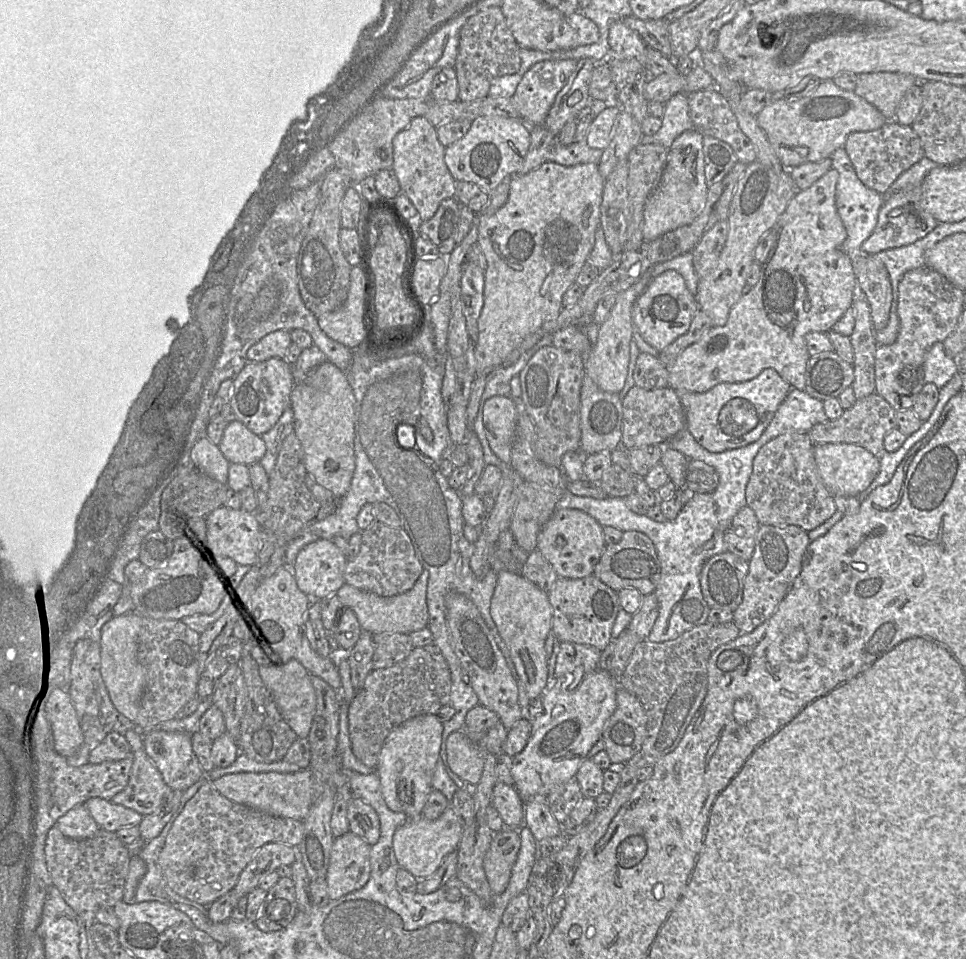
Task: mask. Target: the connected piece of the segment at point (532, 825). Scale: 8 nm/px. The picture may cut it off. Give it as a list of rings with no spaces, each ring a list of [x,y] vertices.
[[[535,797],[524,802],[523,825],[530,829],[539,844],[563,833],[562,825],[552,815],[546,797]]]

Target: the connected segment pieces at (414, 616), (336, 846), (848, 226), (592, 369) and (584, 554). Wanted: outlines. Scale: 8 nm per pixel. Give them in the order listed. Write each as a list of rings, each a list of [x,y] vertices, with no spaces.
[[[424,569],[410,590],[394,596],[379,596],[344,583],[337,591],[337,596],[344,606],[355,612],[362,630],[372,634],[410,634],[428,626],[429,615],[426,599],[428,578],[428,571]]]
[[[348,831],[334,838],[326,873],[331,900],[362,888],[370,876],[370,850],[364,839]]]
[[[844,147],[838,148],[832,154],[831,159],[832,168],[839,173],[835,194],[837,212],[847,232],[847,237],[843,243],[843,251],[852,261],[855,270],[856,258],[865,254],[862,250],[862,244],[875,230],[884,198],[883,195],[868,188],[860,181]]]
[[[646,272],[638,282],[618,294],[609,316],[599,326],[596,343],[589,354],[583,355],[585,373],[605,392],[619,394],[625,385],[630,362],[630,344],[633,339],[634,306],[652,279],[650,272]]]
[[[579,509],[556,510],[538,535],[537,549],[551,563],[558,577],[563,578],[577,579],[593,575],[605,548],[603,527]]]

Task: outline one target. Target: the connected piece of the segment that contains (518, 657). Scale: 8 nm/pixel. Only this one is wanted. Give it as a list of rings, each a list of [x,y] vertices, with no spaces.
[[[501,571],[498,573],[490,612],[500,636],[509,648],[511,659],[528,698],[531,701],[541,698],[546,691],[548,678],[545,642],[552,632],[553,609],[548,593],[521,574]]]

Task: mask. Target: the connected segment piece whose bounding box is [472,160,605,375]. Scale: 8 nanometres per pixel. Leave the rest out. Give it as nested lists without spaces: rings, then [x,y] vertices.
[[[545,161],[536,169],[523,175],[513,175],[510,183],[509,196],[506,203],[493,215],[479,215],[477,243],[487,260],[485,270],[484,305],[478,319],[478,339],[472,344],[476,375],[491,366],[501,365],[509,354],[530,334],[539,331],[545,322],[555,320],[563,307],[563,296],[575,283],[576,277],[587,261],[594,243],[595,232],[600,226],[600,207],[605,179],[599,172],[598,164],[586,163],[574,166],[564,166],[556,162]]]

